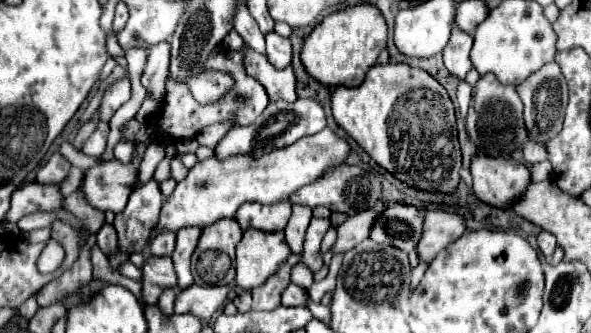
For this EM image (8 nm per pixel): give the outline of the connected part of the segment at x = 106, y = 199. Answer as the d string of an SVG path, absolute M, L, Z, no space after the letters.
M140 146L138 152L134 152L134 158L130 164L112 160L84 170L80 188L84 192L86 202L96 210L104 210L104 212L110 210L114 214L122 212L132 192L132 186L136 182L136 174L138 174L144 150L146 148Z

